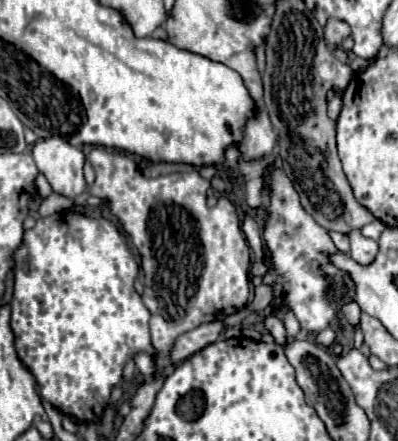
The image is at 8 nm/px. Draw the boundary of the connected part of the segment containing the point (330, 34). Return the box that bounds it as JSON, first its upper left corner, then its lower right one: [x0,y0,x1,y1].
[325,20,351,46]

